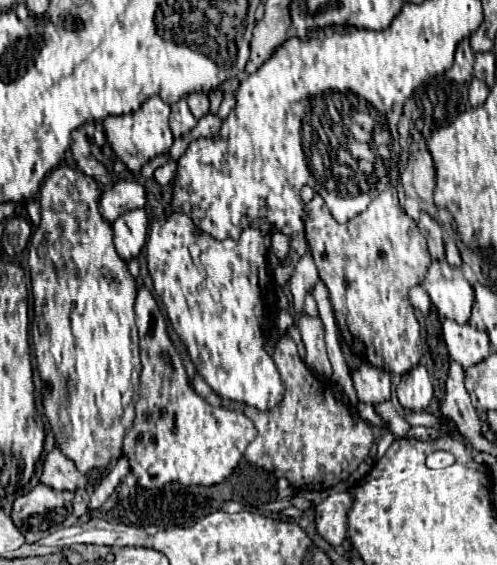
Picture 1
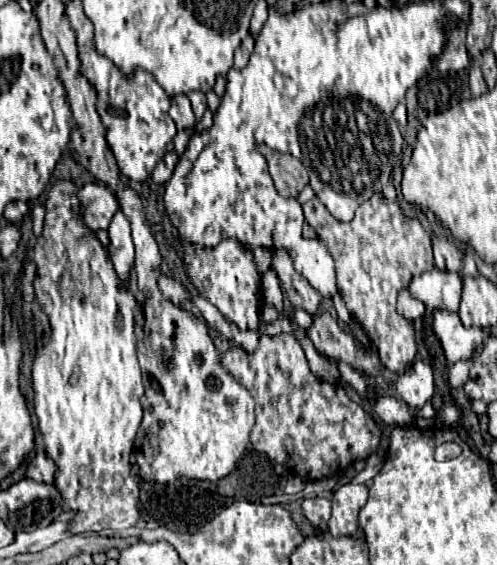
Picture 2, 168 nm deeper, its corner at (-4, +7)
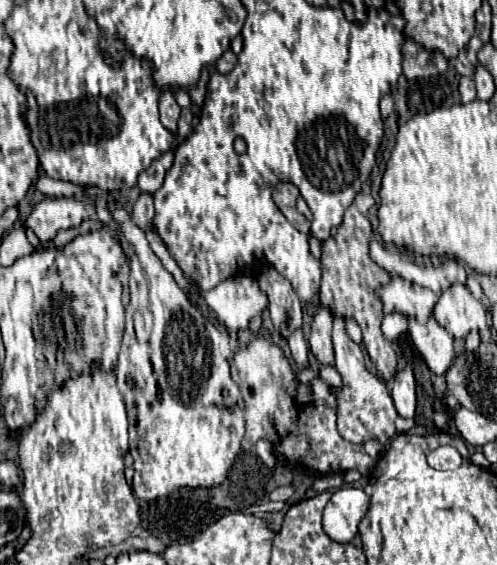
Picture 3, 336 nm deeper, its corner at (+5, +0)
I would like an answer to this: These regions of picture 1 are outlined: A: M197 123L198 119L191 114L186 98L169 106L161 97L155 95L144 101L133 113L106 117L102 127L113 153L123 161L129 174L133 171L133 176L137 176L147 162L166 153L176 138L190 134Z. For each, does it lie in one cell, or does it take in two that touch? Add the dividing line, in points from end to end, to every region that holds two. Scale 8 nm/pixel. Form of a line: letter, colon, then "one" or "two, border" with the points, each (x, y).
A: two, border (170, 106), (168, 124), (174, 139)

